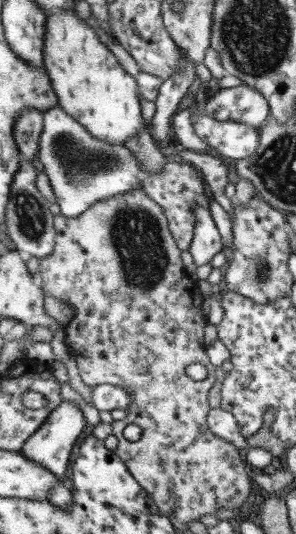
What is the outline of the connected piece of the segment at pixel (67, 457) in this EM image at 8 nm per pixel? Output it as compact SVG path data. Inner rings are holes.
M63 401L59 404L56 411L48 417L44 426L32 436L31 439L25 443L22 448L22 452L25 453L29 459L41 463L43 467L47 467L56 476L64 478L69 470L69 464L71 464L71 454L73 454L73 448L77 446L79 440L83 438L87 430L87 420L85 420L85 412L81 410L81 406L73 404L73 402Z

